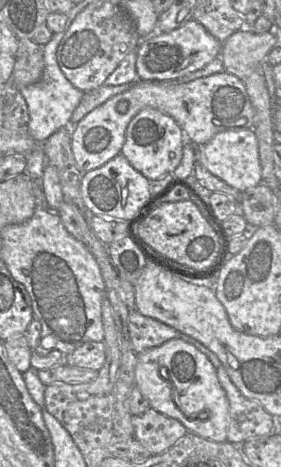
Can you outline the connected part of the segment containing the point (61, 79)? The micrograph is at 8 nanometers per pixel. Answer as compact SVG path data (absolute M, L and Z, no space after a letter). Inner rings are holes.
M66 25L64 30L54 33L51 40L43 46L45 68L41 80L18 88L29 110L28 132L38 143L43 143L55 132L70 125L72 115L85 94L66 78L57 61L57 49L69 28Z

